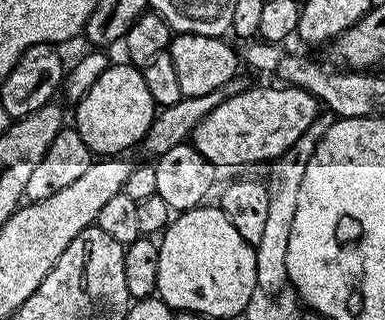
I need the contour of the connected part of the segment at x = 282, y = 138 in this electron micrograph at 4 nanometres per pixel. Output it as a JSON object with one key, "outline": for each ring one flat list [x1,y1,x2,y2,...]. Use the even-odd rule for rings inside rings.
{"outline":[[263,85,260,89,246,87,242,93,225,99,197,123,189,138,190,144,217,167,277,160,293,147,293,143,297,143,297,139,301,139,301,135,305,135,305,131,309,131,321,112,319,101,305,90,277,88,281,89,274,89,271,85]]}

